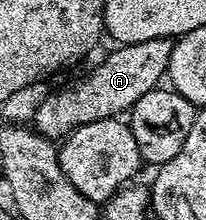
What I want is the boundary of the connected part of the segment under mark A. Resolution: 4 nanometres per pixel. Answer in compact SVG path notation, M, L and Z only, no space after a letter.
M156 38L143 40L130 46L121 44L113 50L90 74L82 76L78 82L49 94L37 106L32 125L37 133L54 140L64 139L83 124L95 120L107 120L124 115L133 109L139 96L158 89L169 72L169 61L174 39Z

